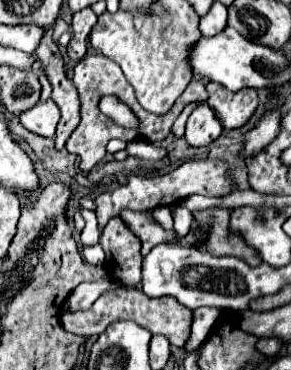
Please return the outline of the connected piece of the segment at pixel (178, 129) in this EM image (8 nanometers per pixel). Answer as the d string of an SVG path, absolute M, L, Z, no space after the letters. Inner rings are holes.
M188 104L188 106L182 110L182 114L180 114L178 122L174 122L174 126L172 126L172 134L174 134L174 136L178 136L178 138L182 138L182 136L184 136L184 124L186 124L186 120L188 120L188 116L190 116L192 108L196 108L196 104Z

